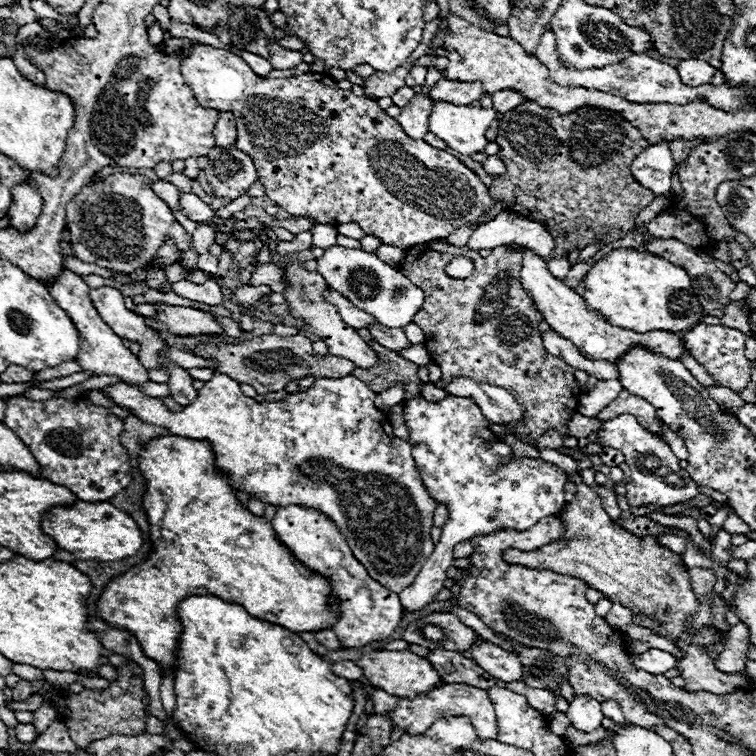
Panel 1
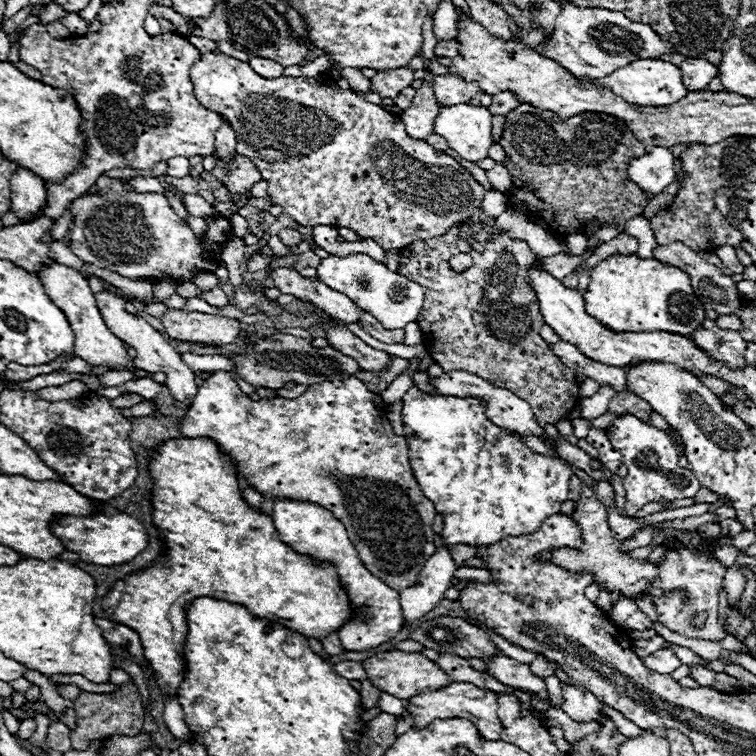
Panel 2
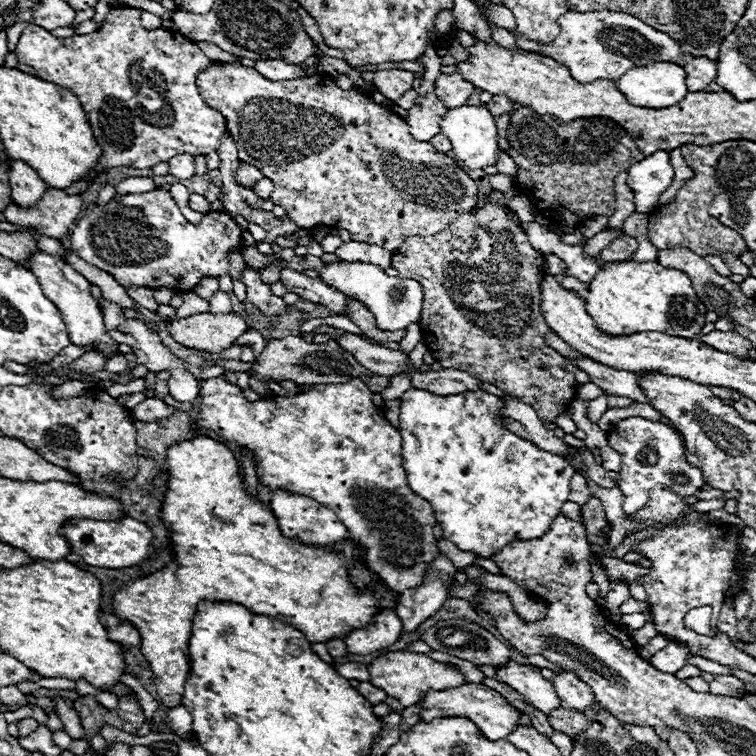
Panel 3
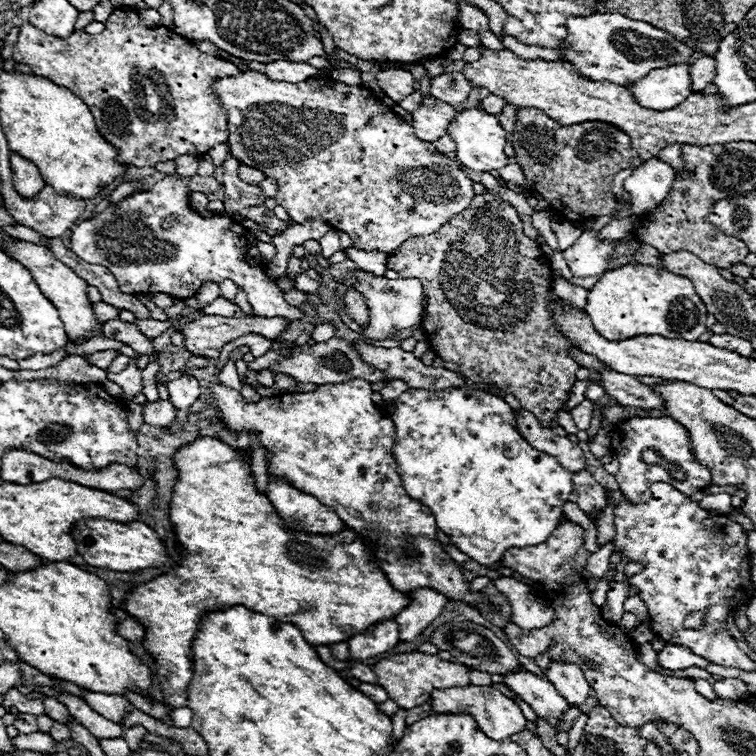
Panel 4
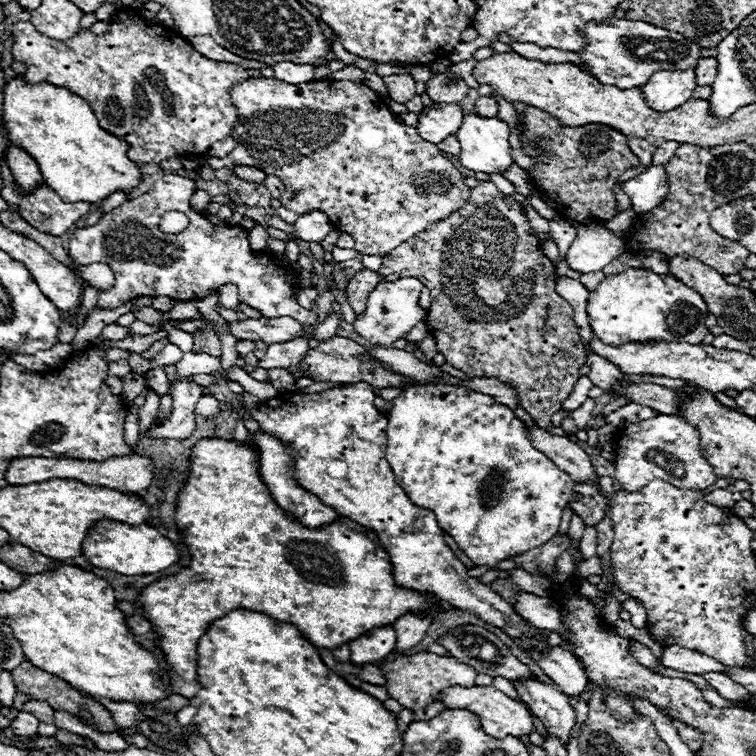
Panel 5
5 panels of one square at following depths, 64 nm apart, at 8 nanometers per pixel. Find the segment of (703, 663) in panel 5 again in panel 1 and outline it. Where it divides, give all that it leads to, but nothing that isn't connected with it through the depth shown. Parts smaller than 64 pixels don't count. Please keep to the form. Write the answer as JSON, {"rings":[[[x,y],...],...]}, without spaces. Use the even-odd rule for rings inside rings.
{"rings":[[[648,650],[644,654],[634,654],[634,664],[652,674],[666,674],[670,668],[676,668],[676,658],[664,650]]]}

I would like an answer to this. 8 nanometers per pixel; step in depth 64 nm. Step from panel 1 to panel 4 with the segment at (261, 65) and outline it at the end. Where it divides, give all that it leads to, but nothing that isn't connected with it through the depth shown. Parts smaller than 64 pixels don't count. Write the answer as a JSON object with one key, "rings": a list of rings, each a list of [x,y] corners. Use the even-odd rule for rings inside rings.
{"rings":[[[270,62],[266,66],[266,76],[272,80],[286,80],[286,82],[304,82],[320,74],[318,68],[310,64],[296,64],[296,62]]]}

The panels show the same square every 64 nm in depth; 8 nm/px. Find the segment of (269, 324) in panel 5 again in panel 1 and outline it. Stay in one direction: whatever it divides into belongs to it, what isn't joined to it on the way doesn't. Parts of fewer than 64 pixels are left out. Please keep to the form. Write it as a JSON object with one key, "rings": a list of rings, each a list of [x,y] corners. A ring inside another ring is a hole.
{"rings":[[[154,304],[154,306],[158,310],[156,320],[164,322],[168,332],[174,336],[226,336],[216,318],[206,312],[168,304]]]}

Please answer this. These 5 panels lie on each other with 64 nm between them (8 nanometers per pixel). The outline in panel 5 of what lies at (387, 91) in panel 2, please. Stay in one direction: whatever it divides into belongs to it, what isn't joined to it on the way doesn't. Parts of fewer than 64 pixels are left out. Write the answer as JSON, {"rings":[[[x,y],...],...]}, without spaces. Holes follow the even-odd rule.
{"rings":[[[394,74],[394,76],[384,76],[384,84],[388,88],[388,94],[392,100],[406,104],[410,98],[416,96],[416,88],[414,88],[414,78],[410,74]]]}

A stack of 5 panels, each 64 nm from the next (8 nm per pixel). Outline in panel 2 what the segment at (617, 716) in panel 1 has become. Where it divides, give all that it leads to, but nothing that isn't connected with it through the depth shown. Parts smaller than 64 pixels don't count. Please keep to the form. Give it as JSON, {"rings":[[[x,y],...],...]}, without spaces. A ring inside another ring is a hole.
{"rings":[[[604,706],[602,708],[602,714],[608,714],[616,724],[618,724],[618,728],[620,728],[620,732],[624,734],[624,736],[628,736],[628,738],[636,738],[636,736],[640,736],[644,730],[642,728],[638,728],[636,724],[632,724],[630,720],[626,720],[624,716],[620,716],[616,710],[612,710],[610,706]]]}

